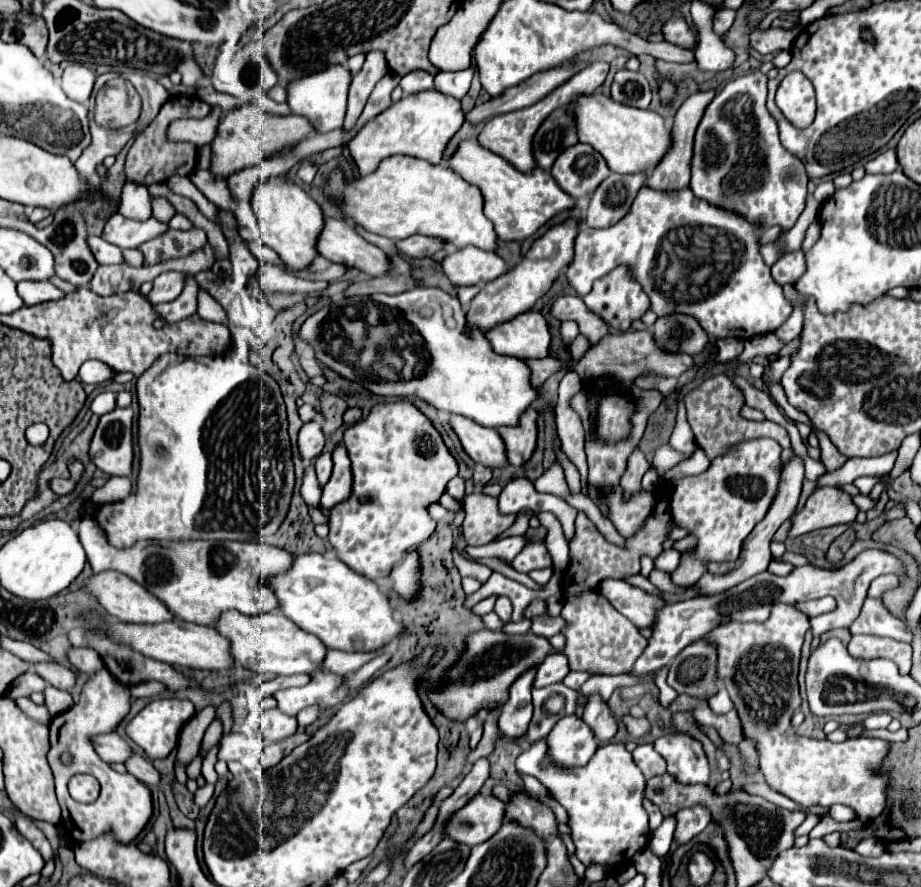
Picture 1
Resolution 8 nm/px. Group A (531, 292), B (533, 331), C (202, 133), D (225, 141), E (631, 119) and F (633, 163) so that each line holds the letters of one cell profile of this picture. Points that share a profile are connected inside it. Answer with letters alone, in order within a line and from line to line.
A
B
C
D
E F

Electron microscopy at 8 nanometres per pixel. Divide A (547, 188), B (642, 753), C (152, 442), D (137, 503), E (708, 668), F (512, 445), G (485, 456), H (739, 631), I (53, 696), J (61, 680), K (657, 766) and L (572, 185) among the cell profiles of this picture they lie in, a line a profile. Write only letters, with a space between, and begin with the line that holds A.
A
B K
C D
E
F
G
H
I
J
L

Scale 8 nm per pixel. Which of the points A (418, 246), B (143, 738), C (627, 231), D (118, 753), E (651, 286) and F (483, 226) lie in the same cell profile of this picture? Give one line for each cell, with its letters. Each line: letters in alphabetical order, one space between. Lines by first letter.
A
B
C E
D
F

